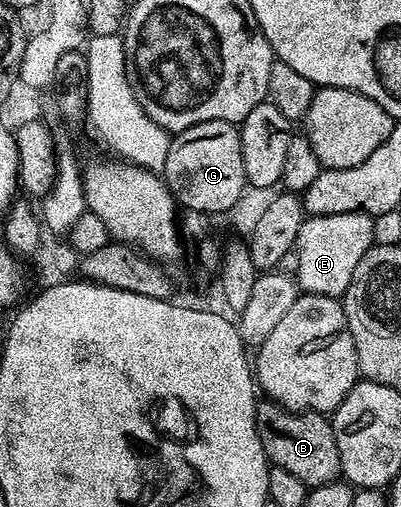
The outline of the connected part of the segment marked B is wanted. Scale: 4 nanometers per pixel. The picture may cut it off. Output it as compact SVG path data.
M269 400L259 401L254 411L260 444L273 465L292 472L292 476L297 476L299 480L304 480L307 488L323 486L339 477L342 468L340 452L336 448L334 427L327 415L315 414L313 410L285 410L277 402Z

